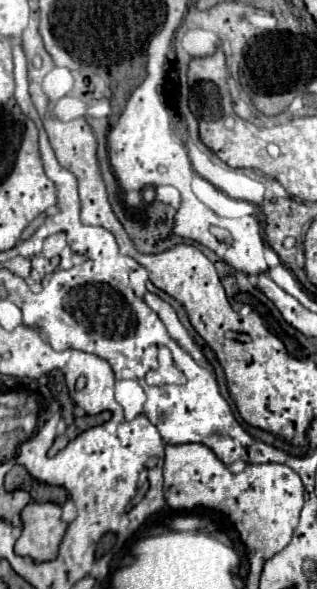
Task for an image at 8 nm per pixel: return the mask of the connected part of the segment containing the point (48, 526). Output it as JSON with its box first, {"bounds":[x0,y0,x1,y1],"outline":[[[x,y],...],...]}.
{"bounds":[16,503,66,563],"outline":[[[28,503],[22,509],[22,537],[16,541],[16,555],[40,563],[54,561],[66,531],[60,515],[62,509],[54,503]]]}

